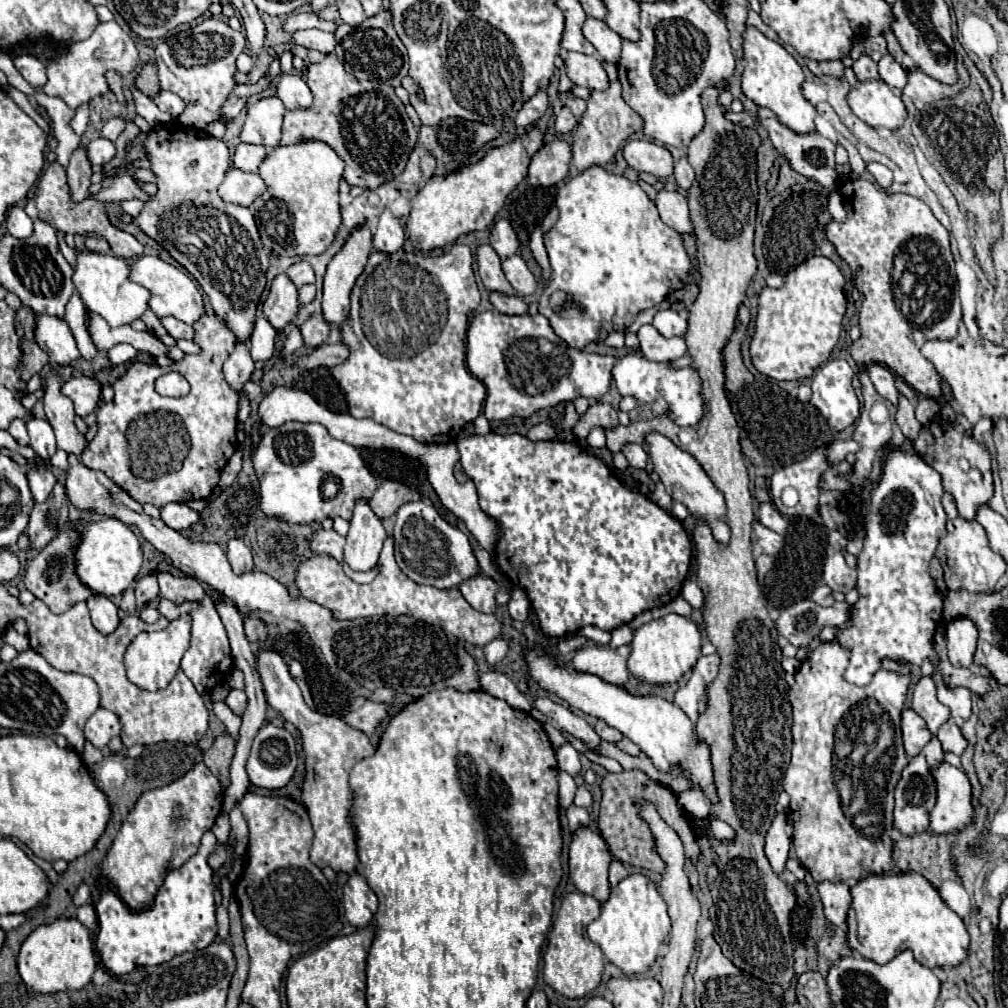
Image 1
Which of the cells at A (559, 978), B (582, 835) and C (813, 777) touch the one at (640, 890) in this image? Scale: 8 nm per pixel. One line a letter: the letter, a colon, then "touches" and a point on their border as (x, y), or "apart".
A: touches (590, 938)
B: touches (608, 895)
C: apart

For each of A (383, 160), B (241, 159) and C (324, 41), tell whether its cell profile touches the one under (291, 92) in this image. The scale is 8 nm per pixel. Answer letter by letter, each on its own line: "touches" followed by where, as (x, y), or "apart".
A: touches (311, 97)
B: apart
C: apart

